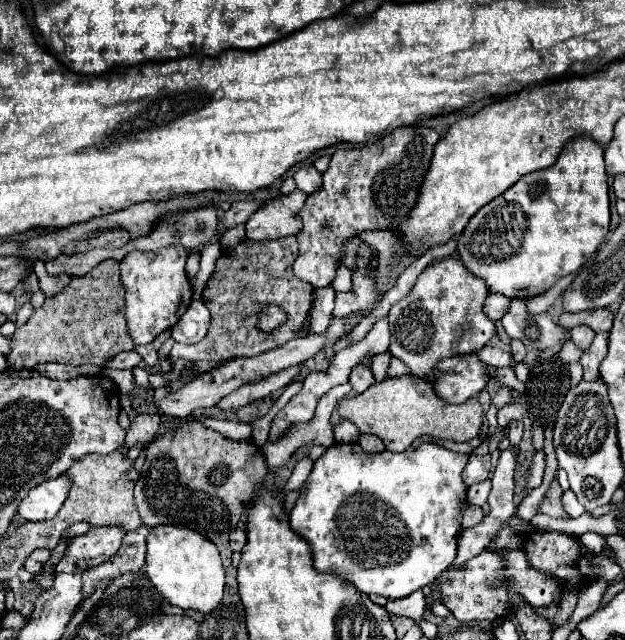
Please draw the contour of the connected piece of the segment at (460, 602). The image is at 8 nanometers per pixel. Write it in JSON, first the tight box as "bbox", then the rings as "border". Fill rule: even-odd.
{"bbox":[436,549,510,621],"border":[[[484,549],[480,555],[468,559],[460,571],[444,571],[444,575],[438,575],[436,583],[440,589],[442,603],[452,611],[452,615],[462,621],[494,621],[502,619],[510,613],[510,603],[508,603],[508,589],[506,587],[494,587],[496,583],[496,573],[502,571],[502,555],[498,551],[488,551]]]}

